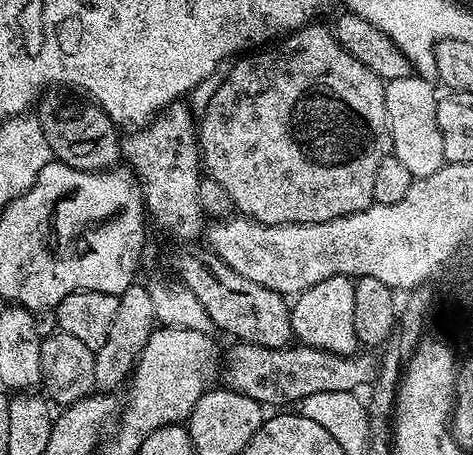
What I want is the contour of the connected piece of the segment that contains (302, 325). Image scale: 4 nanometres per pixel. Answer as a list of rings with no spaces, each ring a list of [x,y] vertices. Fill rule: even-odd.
[[[349,275],[325,277],[309,289],[299,292],[290,304],[291,333],[304,347],[316,347],[338,355],[354,355],[361,344],[357,329],[353,329],[353,289],[355,279]]]

